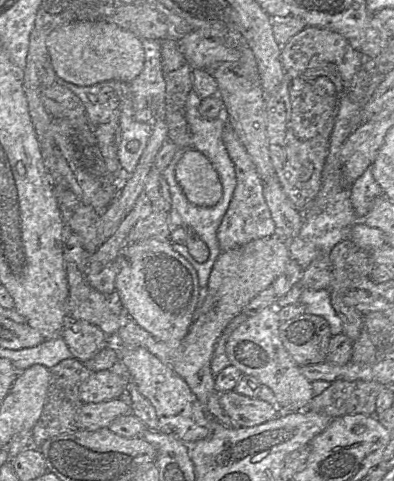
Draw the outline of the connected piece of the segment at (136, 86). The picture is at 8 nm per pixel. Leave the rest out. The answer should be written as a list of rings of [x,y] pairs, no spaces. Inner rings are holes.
[[[153,39],[143,40],[143,49],[145,52],[144,68],[137,78],[130,84],[117,80],[110,80],[91,86],[77,86],[63,81],[58,77],[56,80],[57,83],[71,90],[82,100],[86,109],[86,115],[90,123],[96,128],[107,122],[115,110],[119,110],[121,140],[118,148],[117,159],[121,170],[128,176],[134,173],[137,164],[146,149],[153,130],[152,122],[139,122],[134,118],[135,111],[145,107],[150,107],[154,113],[154,120],[165,120],[166,82],[162,67],[161,42]],[[132,140],[139,142],[138,150],[135,152],[130,152],[127,149],[127,144]]]

